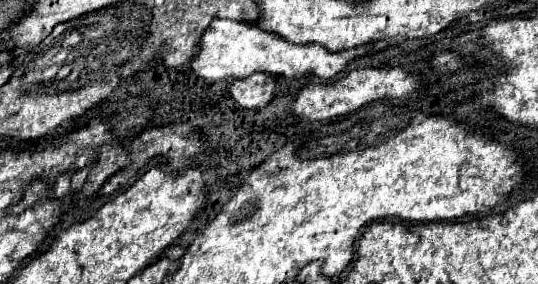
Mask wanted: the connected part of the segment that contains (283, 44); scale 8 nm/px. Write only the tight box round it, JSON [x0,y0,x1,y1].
[189,19,373,83]

